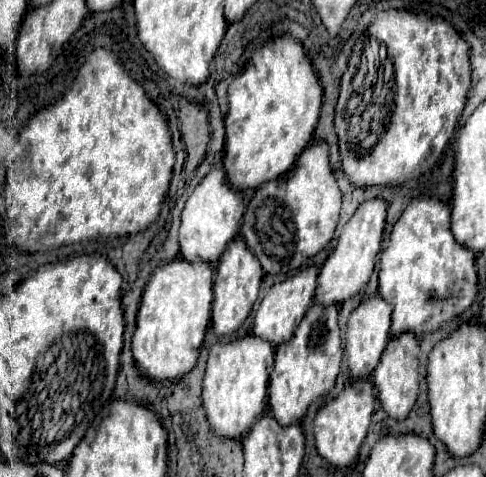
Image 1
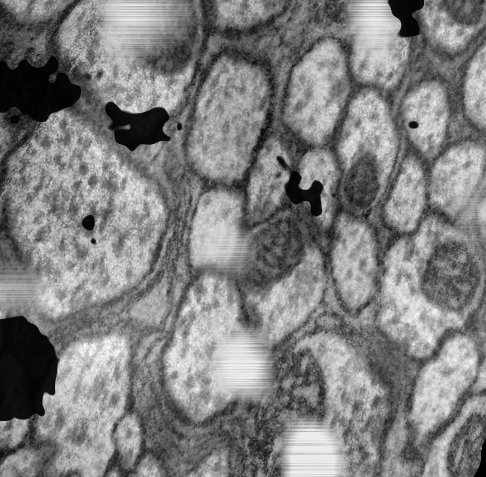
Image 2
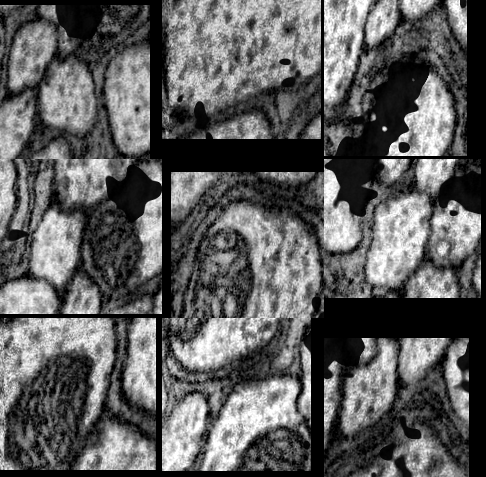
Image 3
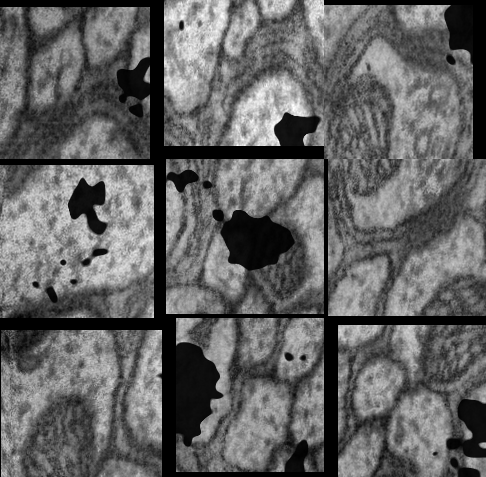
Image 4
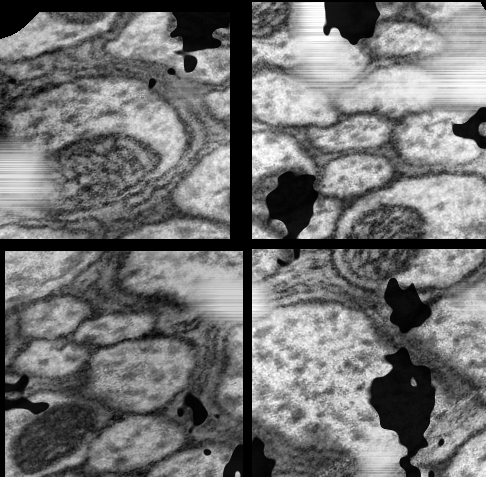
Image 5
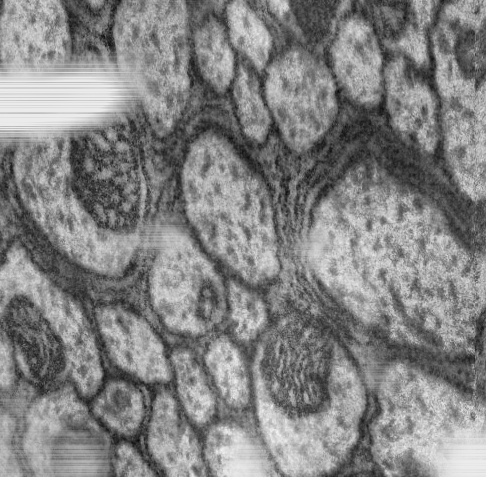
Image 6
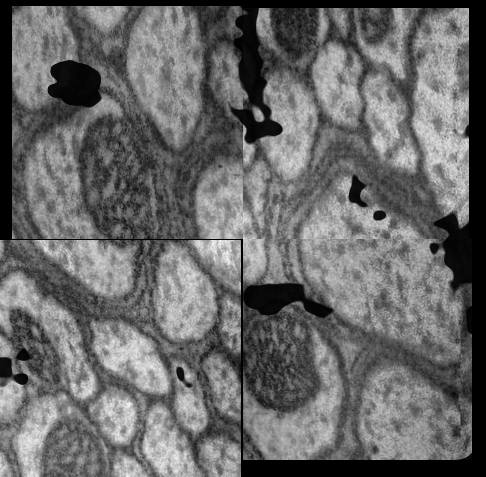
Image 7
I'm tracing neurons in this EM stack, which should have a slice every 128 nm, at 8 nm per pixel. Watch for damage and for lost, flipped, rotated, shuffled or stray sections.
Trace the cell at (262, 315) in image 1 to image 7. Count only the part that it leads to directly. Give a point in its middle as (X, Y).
(188, 403)

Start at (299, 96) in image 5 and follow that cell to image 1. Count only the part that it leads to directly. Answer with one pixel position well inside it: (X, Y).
(346, 272)

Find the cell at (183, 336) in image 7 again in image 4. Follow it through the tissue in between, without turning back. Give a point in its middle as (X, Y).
(298, 249)

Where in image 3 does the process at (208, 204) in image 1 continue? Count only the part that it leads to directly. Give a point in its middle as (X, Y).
(56, 248)

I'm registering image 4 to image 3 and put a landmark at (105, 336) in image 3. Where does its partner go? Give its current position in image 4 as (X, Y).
(112, 356)

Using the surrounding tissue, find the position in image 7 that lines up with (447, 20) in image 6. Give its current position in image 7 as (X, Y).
(429, 27)

